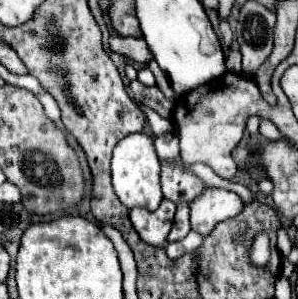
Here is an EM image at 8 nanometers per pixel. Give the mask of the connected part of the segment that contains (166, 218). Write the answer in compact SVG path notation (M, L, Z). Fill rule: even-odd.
M163 199L157 211L147 211L143 207L133 207L131 209L131 223L135 231L139 231L141 239L149 245L155 247L165 247L167 245L167 233L173 225L177 205L173 201Z

